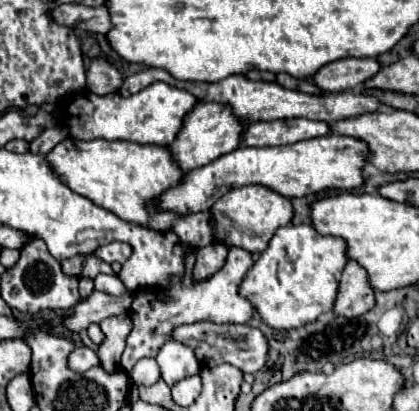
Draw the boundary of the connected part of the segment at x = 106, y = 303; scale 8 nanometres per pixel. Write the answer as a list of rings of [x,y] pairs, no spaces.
[[[129,290],[123,296],[119,296],[119,298],[109,296],[109,294],[103,294],[103,292],[91,292],[85,300],[81,298],[73,306],[73,314],[61,318],[61,324],[69,332],[81,332],[91,322],[97,322],[99,324],[103,318],[125,314],[129,310],[131,298],[133,298],[133,292],[129,292]]]

